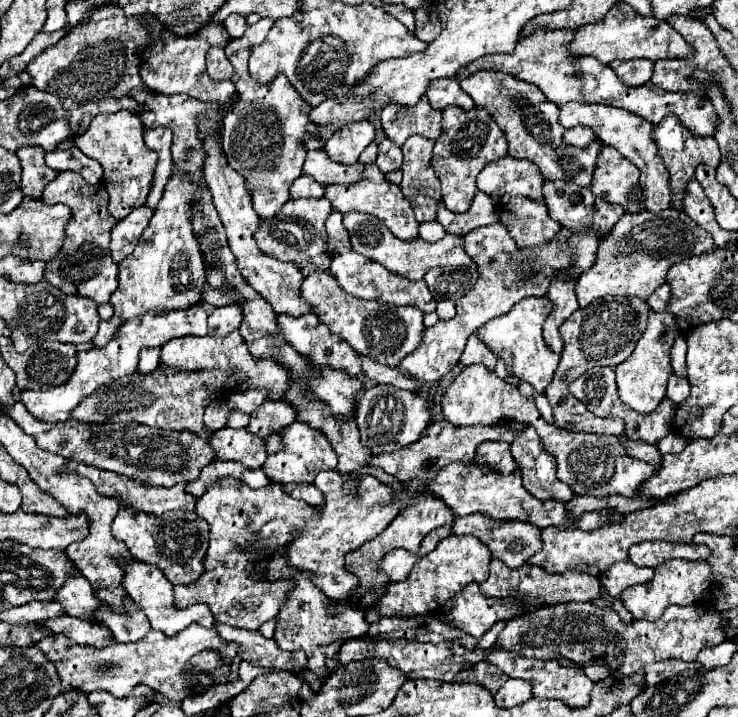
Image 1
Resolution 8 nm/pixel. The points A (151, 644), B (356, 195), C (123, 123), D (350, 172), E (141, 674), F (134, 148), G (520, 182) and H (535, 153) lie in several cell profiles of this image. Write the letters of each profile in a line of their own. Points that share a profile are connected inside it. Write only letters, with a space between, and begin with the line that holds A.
A E
B
C F
D
G
H

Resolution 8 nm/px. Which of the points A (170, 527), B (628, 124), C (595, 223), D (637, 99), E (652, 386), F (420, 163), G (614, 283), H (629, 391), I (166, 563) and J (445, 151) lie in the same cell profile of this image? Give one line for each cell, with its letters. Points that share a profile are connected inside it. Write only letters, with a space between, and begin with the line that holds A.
A I
B
C
D
E H
F
G
J

